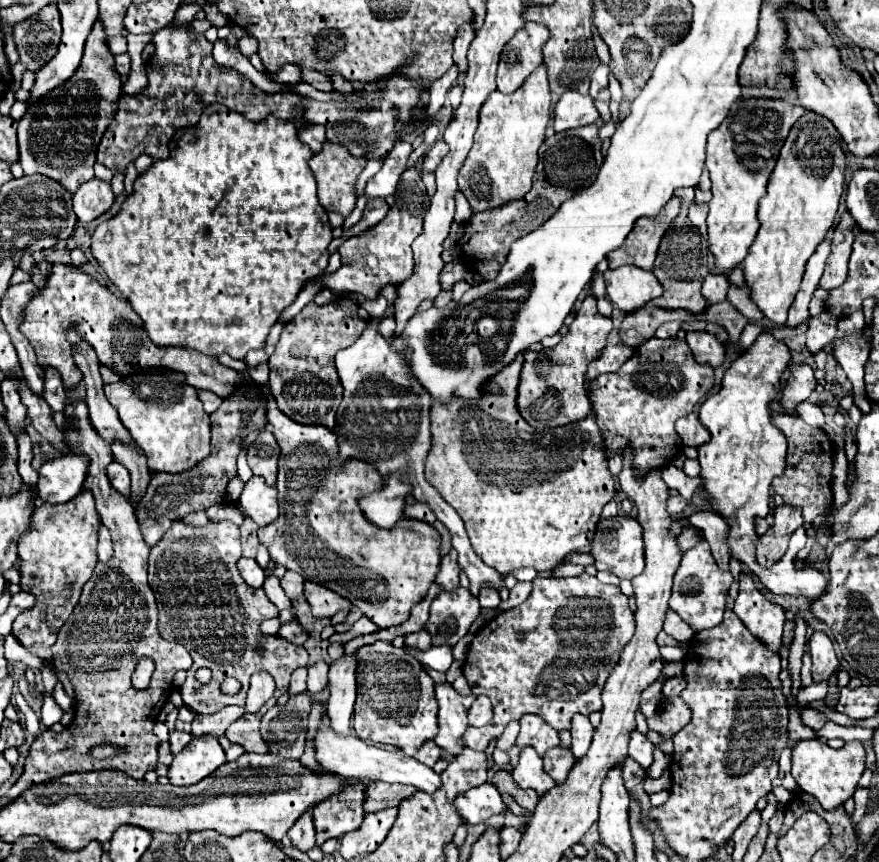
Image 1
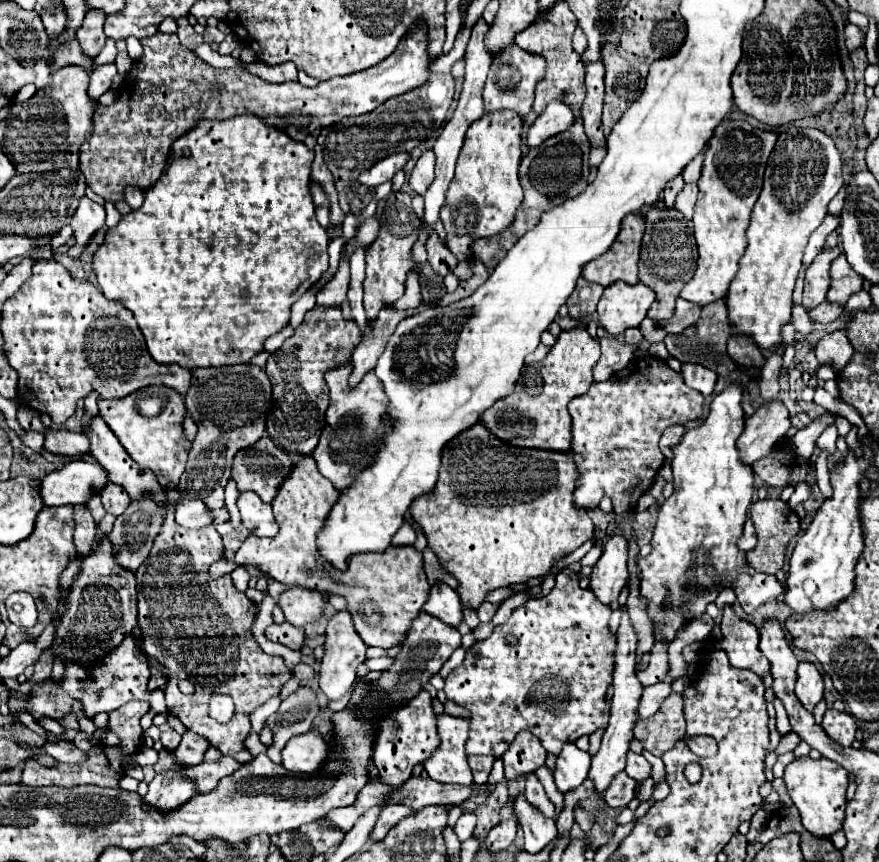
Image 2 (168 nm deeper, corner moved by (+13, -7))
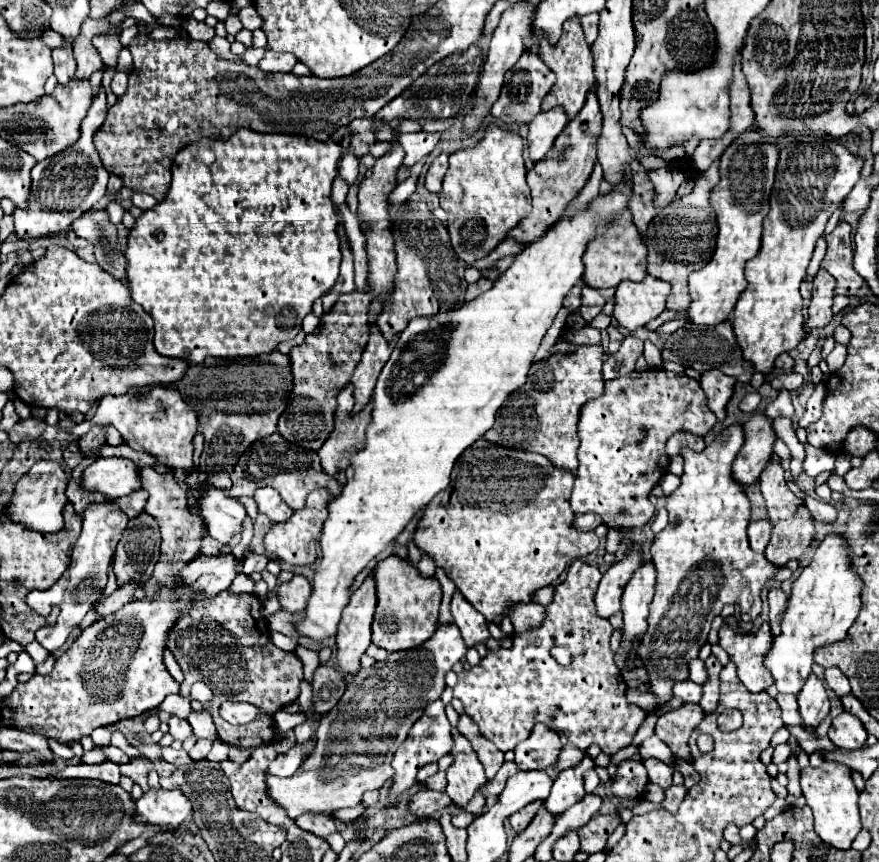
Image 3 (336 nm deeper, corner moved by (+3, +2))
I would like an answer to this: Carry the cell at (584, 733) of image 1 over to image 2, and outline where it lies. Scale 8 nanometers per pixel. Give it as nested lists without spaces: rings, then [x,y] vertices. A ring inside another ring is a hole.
[[[566,742],[554,770],[554,780],[560,792],[568,792],[580,786],[586,780],[586,772],[590,768],[590,754],[580,750],[574,742]]]

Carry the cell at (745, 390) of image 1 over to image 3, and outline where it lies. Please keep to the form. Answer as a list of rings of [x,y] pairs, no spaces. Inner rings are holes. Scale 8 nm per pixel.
[[[732,425],[732,427],[724,429],[722,435],[716,437],[716,441],[714,441],[712,445],[708,445],[702,453],[692,453],[692,451],[690,451],[690,453],[682,453],[682,457],[684,457],[684,475],[680,477],[680,479],[682,479],[682,485],[680,485],[670,497],[666,497],[668,525],[666,525],[666,529],[664,529],[662,533],[656,535],[656,539],[654,539],[654,543],[652,543],[652,559],[656,561],[656,571],[658,571],[656,595],[654,595],[654,599],[652,599],[652,603],[650,603],[648,629],[646,629],[646,633],[642,635],[640,641],[638,641],[638,639],[634,641],[636,655],[638,655],[638,659],[644,663],[644,669],[648,671],[648,685],[650,685],[650,691],[656,695],[656,707],[654,707],[650,713],[654,713],[660,705],[666,705],[666,703],[672,699],[672,687],[674,687],[674,683],[686,681],[686,679],[688,679],[688,663],[698,657],[702,645],[706,643],[710,625],[712,625],[714,617],[720,615],[720,611],[722,611],[724,605],[738,605],[738,607],[740,607],[740,619],[742,619],[742,621],[754,621],[756,615],[760,615],[760,607],[762,607],[762,601],[760,601],[760,589],[762,589],[762,585],[772,578],[785,581],[792,577],[792,571],[790,569],[786,569],[786,567],[774,567],[772,563],[768,563],[768,559],[766,559],[762,553],[752,551],[750,545],[748,545],[746,527],[748,527],[748,523],[750,523],[750,501],[748,501],[748,497],[746,497],[746,493],[744,493],[744,487],[740,487],[738,483],[734,483],[734,479],[732,479],[732,475],[730,475],[730,471],[732,471],[732,459],[736,459],[736,455],[738,455],[738,451],[740,451],[742,443],[744,443],[744,441],[742,441],[742,427],[740,427],[740,425]]]

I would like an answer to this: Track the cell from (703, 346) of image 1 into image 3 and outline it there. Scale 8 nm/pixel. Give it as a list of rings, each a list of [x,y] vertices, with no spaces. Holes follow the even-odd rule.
[[[706,371],[700,379],[700,385],[706,393],[708,407],[712,407],[712,413],[716,415],[718,421],[724,421],[726,417],[726,405],[734,393],[734,379],[728,379],[728,375],[720,371]]]

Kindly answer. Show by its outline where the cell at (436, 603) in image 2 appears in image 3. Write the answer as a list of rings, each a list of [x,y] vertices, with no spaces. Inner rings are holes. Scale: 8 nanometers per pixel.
[[[458,591],[454,593],[454,599],[450,603],[450,611],[454,615],[454,623],[460,629],[466,647],[476,647],[478,643],[488,641],[490,631],[488,631],[486,619],[470,603],[466,603]]]

